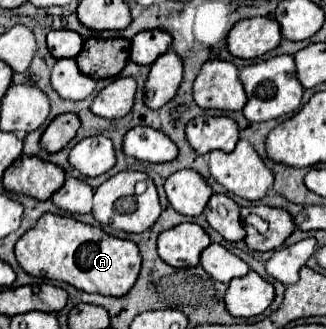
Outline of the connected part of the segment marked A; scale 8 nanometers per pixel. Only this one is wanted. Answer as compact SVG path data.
M44 213L38 223L16 241L16 259L22 269L34 277L64 281L80 291L112 297L122 297L132 289L142 265L134 241L112 237L100 227L56 213Z

